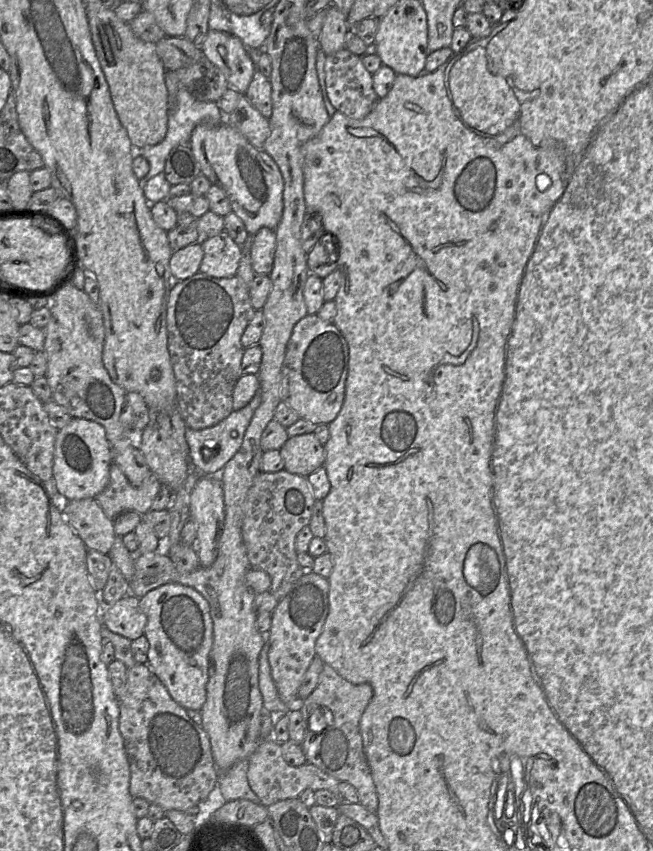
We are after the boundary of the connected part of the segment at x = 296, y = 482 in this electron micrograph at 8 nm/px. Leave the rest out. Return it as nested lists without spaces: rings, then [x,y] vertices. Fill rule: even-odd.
[[[285,469],[275,473],[258,473],[247,493],[242,538],[248,561],[252,568],[261,569],[269,575],[269,592],[279,601],[305,572],[297,561],[295,541],[299,531],[309,525],[315,501],[307,477],[292,474]]]

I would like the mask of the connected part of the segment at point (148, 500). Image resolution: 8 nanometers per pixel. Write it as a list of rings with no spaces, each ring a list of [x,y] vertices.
[[[113,462],[106,488],[94,499],[104,514],[114,521],[127,511],[135,511],[140,515],[146,514],[151,510],[154,498],[163,487],[164,485],[154,473],[147,476],[139,487],[134,487],[120,467]]]

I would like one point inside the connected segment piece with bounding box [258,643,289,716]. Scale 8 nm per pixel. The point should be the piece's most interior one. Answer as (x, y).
(272, 703)

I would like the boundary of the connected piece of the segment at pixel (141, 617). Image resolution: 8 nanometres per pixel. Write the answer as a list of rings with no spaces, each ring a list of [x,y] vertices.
[[[127,594],[102,608],[102,625],[109,631],[133,641],[144,634],[147,617],[139,607],[139,598]]]

